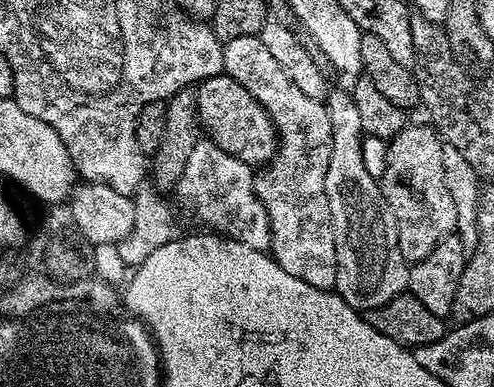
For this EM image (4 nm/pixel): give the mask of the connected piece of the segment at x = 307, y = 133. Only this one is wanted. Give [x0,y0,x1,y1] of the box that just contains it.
[223,36,337,289]

